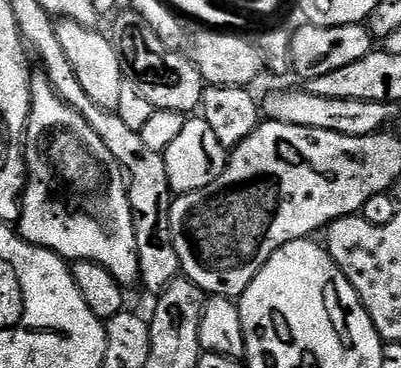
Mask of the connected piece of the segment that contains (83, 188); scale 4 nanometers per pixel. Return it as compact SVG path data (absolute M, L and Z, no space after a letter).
M41 71L35 72L30 78L30 118L26 124L24 148L26 151L26 172L28 176L22 190L22 211L18 214L18 220L16 222L18 236L28 242L29 245L38 245L41 249L52 251L55 255L70 263L76 261L100 263L100 267L112 271L112 275L122 286L137 286L140 281L138 276L140 259L138 258L138 248L136 247L136 227L134 226L134 216L132 215L132 207L130 206L128 178L121 163L116 159L116 155L112 155L112 151L108 151L104 139L100 135L96 135L96 131L92 131L92 127L88 127L88 123L80 113L77 113L72 107L68 107L68 103L64 103L58 98L54 88L46 80L45 73Z

